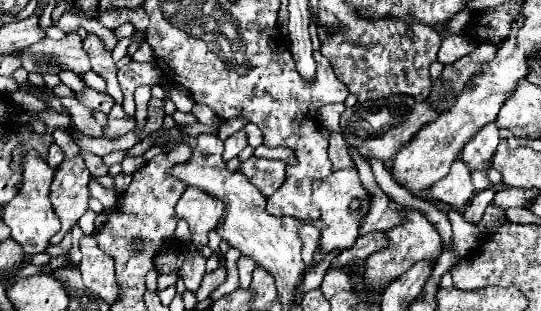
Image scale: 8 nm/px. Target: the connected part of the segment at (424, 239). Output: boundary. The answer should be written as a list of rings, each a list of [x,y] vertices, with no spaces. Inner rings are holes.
[[[404,206],[402,208],[406,220],[404,224],[398,224],[396,228],[390,228],[386,230],[386,238],[388,238],[388,246],[382,248],[382,250],[376,250],[368,262],[366,262],[366,276],[364,276],[364,282],[368,288],[384,288],[388,286],[390,282],[394,282],[398,276],[402,276],[408,268],[412,268],[412,264],[420,262],[420,260],[436,260],[442,252],[442,238],[436,230],[436,226],[416,208],[408,208]]]

